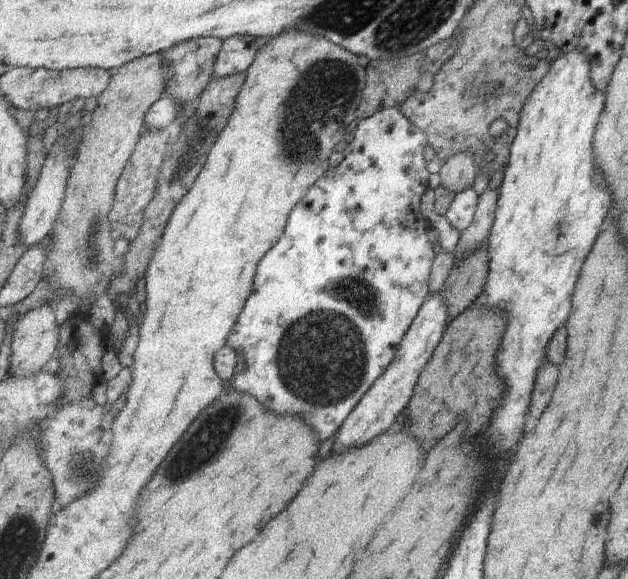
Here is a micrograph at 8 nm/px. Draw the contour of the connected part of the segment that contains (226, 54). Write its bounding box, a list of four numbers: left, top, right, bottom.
[214,36,260,78]

